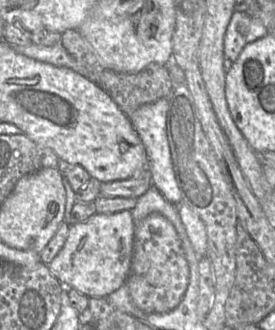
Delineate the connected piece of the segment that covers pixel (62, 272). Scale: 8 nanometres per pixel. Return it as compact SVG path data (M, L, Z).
M129 210L112 214L96 212L86 221L69 226L67 239L58 254L48 264L48 268L51 274L67 288L74 288L88 297L106 297L125 284L128 277L134 229L135 223Z

